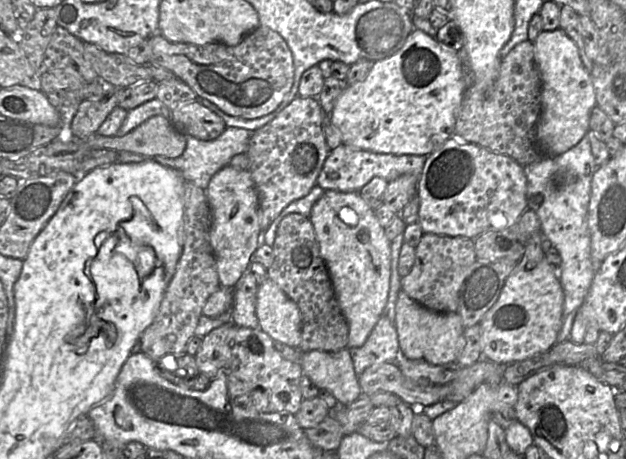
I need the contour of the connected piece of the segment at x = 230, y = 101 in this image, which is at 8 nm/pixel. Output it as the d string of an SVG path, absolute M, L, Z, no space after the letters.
M258 26L234 46L218 42L205 45L173 43L159 32L148 39L151 65L171 71L177 79L186 83L197 97L210 101L221 111L233 117L253 120L273 112L293 84L292 53L284 39L277 32L265 26Z

